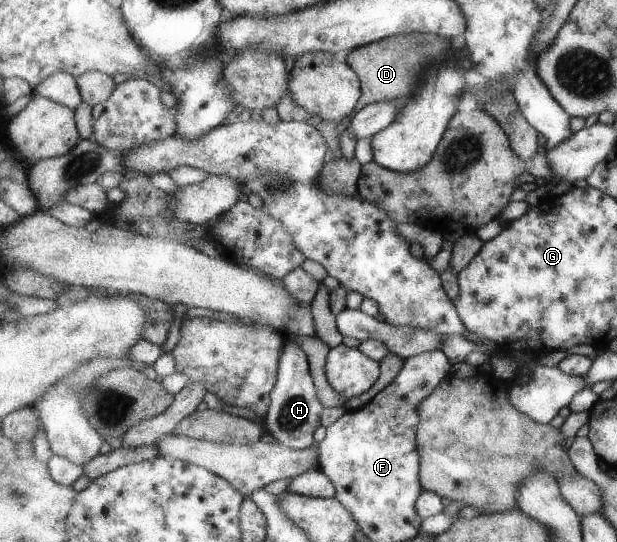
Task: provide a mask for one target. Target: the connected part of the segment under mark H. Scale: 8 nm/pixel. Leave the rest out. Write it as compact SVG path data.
M287 337L280 357L278 380L271 392L271 405L264 417L266 432L272 433L280 444L288 448L297 451L309 449L314 446L314 432L320 426L324 407L318 396L307 352L300 343L290 342Z

